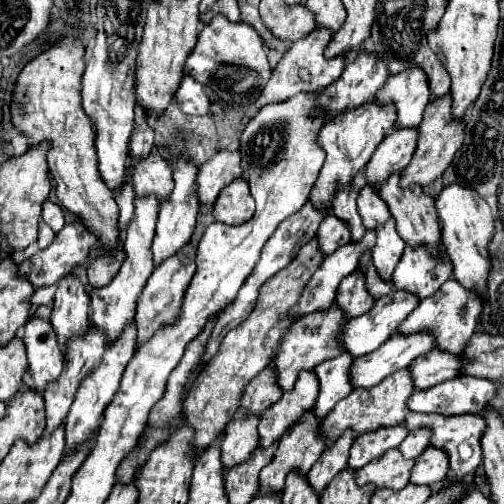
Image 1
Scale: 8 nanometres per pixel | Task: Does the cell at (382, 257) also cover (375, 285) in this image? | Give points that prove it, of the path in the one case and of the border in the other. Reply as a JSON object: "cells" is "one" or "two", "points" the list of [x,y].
{"cells":"two","points":[[371,254],[372,263],[375,265],[376,271],[379,273],[381,280],[384,280],[385,282],[392,282]]}

